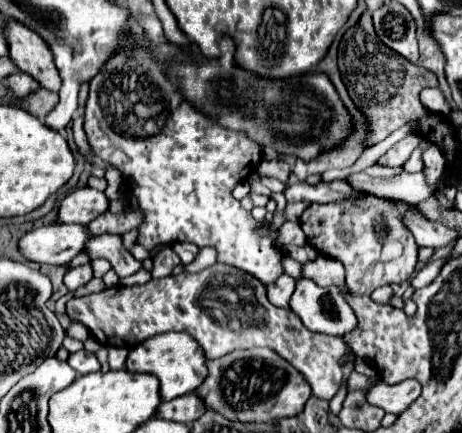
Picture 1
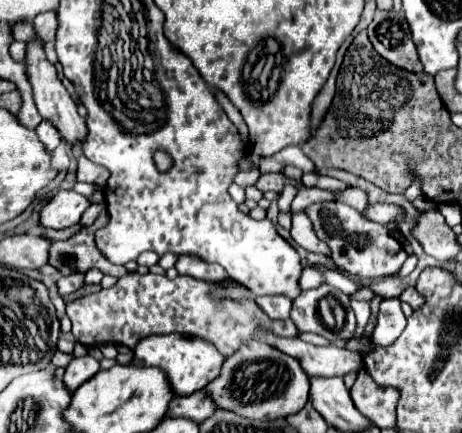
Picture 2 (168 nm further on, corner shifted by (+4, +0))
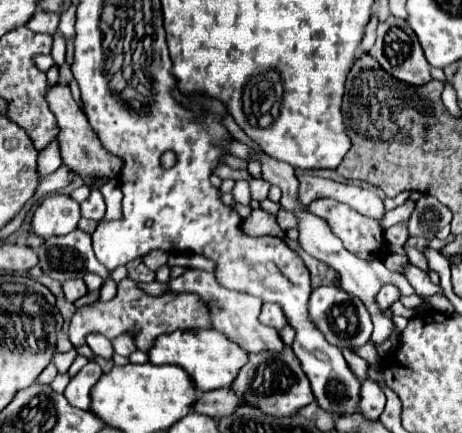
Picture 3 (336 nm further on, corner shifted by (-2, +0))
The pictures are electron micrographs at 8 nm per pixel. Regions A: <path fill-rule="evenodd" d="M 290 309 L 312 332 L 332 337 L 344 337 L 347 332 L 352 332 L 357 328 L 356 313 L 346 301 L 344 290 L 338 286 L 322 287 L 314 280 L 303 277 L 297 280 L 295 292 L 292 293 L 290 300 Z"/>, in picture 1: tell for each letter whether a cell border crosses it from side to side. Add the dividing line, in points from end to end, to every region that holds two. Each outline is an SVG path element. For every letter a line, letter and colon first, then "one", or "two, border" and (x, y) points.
A: one

